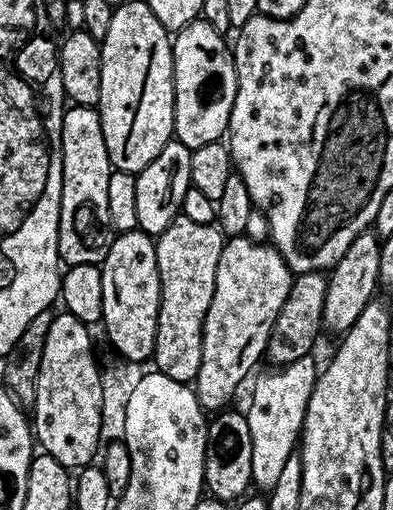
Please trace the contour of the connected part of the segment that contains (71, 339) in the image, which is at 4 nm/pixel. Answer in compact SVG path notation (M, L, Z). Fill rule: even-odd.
M67 313L53 314L50 329L46 332L46 346L42 348L42 369L38 369L38 393L36 406L30 422L34 428L34 439L39 450L54 457L62 466L79 469L89 466L97 458L102 447L100 426L102 425L103 387L100 384L102 367L96 364L92 352L94 343L90 339L88 324L78 321L78 317Z

